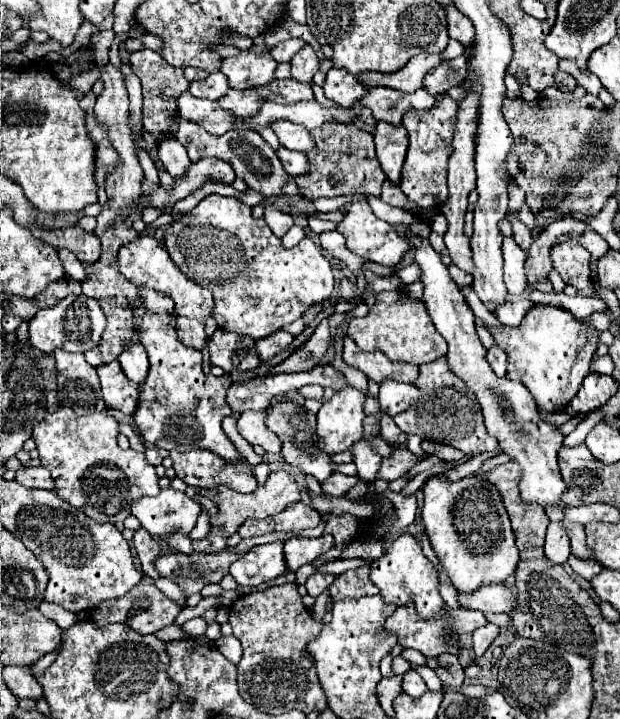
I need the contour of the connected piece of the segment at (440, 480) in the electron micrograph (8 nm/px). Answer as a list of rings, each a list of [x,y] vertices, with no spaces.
[[[478,475],[448,483],[444,477],[430,477],[424,487],[422,521],[430,545],[458,593],[474,593],[484,585],[504,583],[518,565],[518,547],[508,513],[494,485]]]

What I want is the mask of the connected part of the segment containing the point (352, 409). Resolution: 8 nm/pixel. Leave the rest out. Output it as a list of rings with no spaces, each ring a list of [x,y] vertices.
[[[346,385],[320,407],[316,435],[322,451],[334,455],[364,439],[364,401],[362,391]]]

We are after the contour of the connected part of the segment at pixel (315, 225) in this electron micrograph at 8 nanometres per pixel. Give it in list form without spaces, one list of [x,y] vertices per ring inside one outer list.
[[[310,215],[310,229],[314,231],[314,233],[322,233],[322,231],[330,231],[330,229],[336,229],[336,223],[334,221],[324,221],[324,219],[320,219],[320,217],[316,217],[316,215]]]

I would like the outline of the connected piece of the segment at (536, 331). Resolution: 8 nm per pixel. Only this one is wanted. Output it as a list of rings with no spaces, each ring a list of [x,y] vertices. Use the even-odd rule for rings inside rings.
[[[536,305],[518,327],[488,327],[488,331],[508,355],[508,377],[526,385],[544,413],[564,411],[588,375],[592,355],[598,347],[598,331],[594,327],[568,311],[548,305]]]

